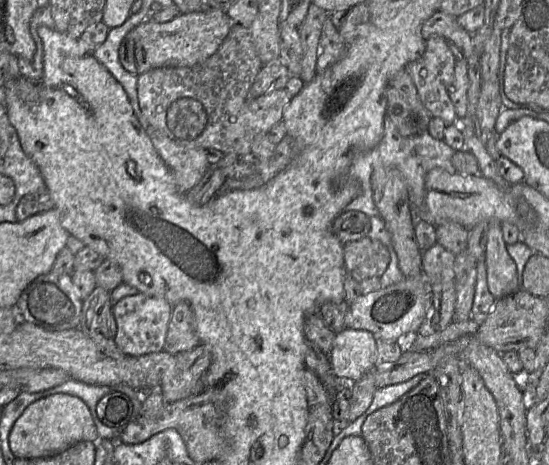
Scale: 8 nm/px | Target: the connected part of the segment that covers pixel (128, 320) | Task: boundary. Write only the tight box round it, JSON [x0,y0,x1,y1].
[112,293,172,356]

